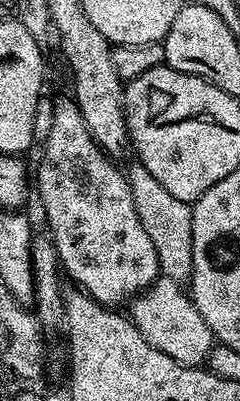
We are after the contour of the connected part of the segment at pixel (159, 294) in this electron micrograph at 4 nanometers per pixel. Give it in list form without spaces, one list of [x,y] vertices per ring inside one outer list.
[[[159,275],[145,293],[133,298],[129,309],[128,316],[140,335],[144,335],[156,351],[164,351],[168,359],[176,359],[176,363],[181,365],[198,367],[209,358],[210,350],[216,344],[214,332],[208,327],[204,315],[196,311],[194,301],[179,282]]]

